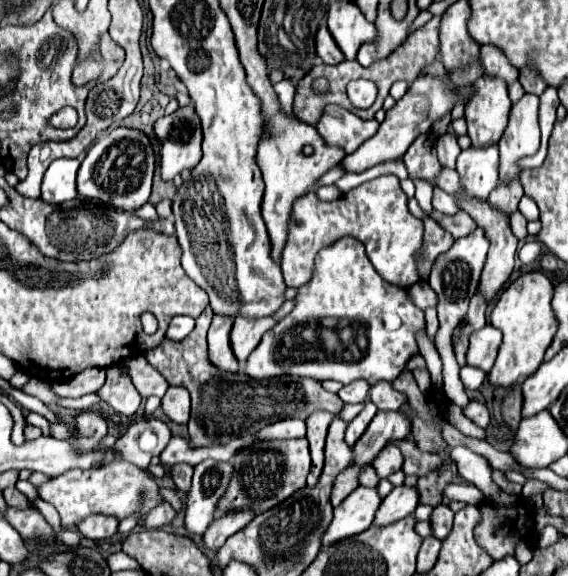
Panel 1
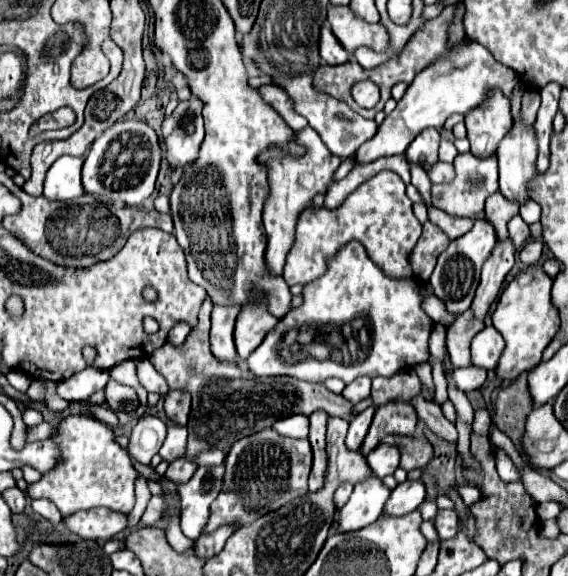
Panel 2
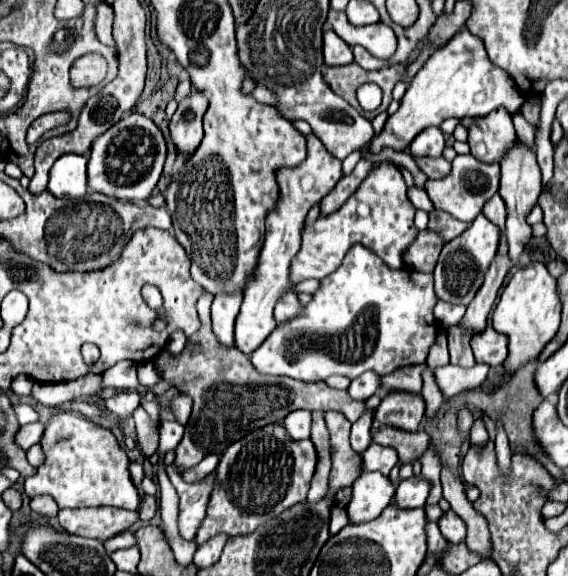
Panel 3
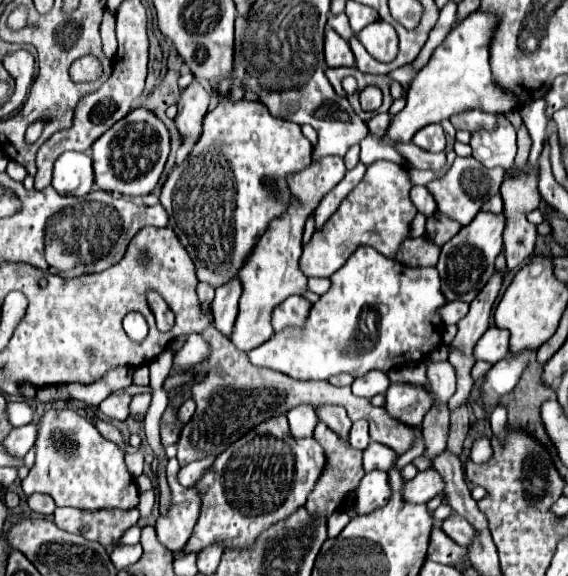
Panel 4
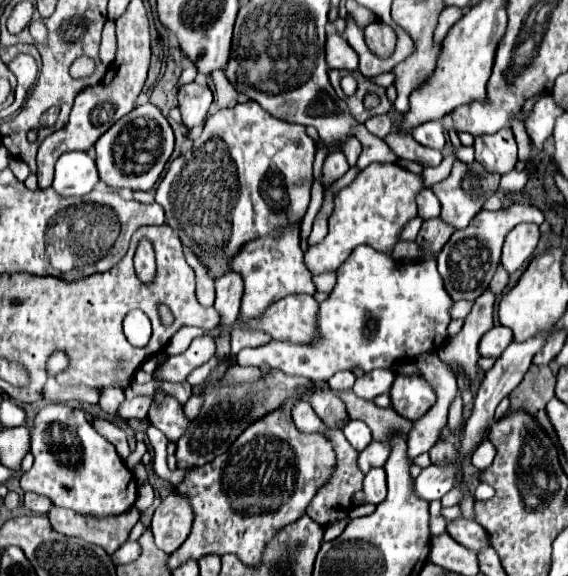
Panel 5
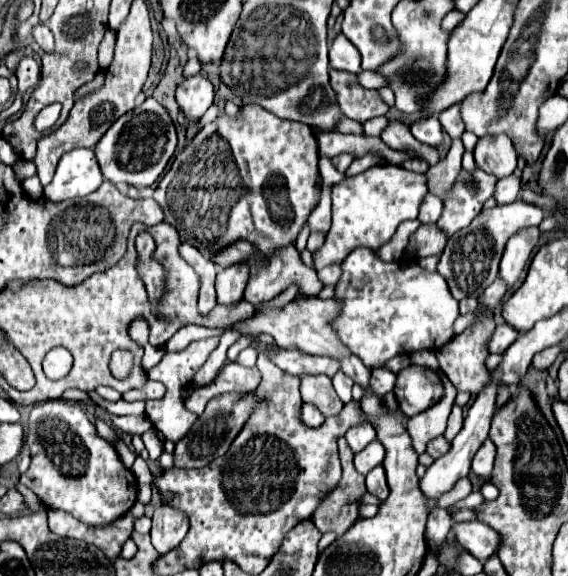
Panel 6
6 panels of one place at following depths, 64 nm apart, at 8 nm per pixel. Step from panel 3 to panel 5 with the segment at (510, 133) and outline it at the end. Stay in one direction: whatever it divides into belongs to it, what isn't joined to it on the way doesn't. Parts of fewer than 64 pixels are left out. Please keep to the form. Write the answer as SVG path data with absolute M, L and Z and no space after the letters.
M502 128L496 134L488 136L476 136L474 140L476 160L488 170L488 172L500 172L506 174L516 164L516 140L510 128Z

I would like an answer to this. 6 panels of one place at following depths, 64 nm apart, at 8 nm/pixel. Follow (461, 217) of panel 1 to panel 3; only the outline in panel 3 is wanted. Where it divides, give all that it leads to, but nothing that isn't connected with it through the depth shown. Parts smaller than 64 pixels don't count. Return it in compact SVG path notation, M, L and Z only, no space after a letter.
M432 210L430 212L428 228L434 230L434 232L438 232L446 242L450 242L452 238L460 236L468 228L468 224L464 224L462 220L456 220L454 216L450 216L444 210Z

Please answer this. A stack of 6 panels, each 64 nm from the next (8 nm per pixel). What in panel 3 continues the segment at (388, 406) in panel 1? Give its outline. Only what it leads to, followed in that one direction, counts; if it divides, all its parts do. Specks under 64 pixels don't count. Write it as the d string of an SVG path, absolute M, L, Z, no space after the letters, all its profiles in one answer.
M418 364L418 366L404 366L398 368L396 372L388 374L388 376L380 376L380 388L378 388L378 396L384 396L388 392L410 392L410 394L420 394L422 390L422 370L426 368L426 364Z

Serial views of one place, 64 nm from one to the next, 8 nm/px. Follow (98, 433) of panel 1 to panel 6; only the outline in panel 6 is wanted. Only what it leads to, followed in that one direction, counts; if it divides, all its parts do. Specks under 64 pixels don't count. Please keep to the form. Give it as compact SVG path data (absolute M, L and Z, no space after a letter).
M64 400L36 404L30 412L26 444L32 464L20 476L20 482L48 508L70 512L86 524L110 524L134 506L138 494L136 476L122 464L116 448L98 436L82 406Z

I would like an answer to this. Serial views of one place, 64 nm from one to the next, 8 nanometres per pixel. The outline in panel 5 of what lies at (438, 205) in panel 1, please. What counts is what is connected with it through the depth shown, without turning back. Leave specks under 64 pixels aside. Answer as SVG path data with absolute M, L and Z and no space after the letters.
M456 160L450 176L432 186L432 192L436 194L436 198L440 200L440 206L442 206L440 218L448 224L454 224L456 228L466 228L470 224L470 220L480 212L482 204L490 198L490 194L494 194L498 190L498 184L500 184L500 174L488 172L478 162L464 164L460 160Z

